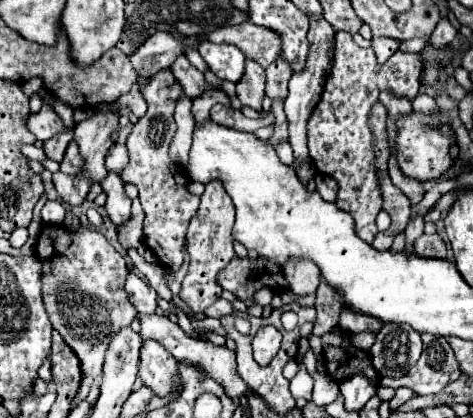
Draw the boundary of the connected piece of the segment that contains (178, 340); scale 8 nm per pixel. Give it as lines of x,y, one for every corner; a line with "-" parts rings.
138,313
136,319
140,321
140,337
142,337
142,341
154,339
160,345
164,345
164,349
170,351
178,361
186,359
186,361
198,363
214,381
218,381
220,385
224,385
228,397
242,397
244,395
246,383
242,383
242,379
236,373
236,355
234,355
234,351
230,351
228,347
216,347
210,341
202,341
200,337
188,337
168,317
162,317
162,315
156,315
156,313
154,315
142,315
142,313

